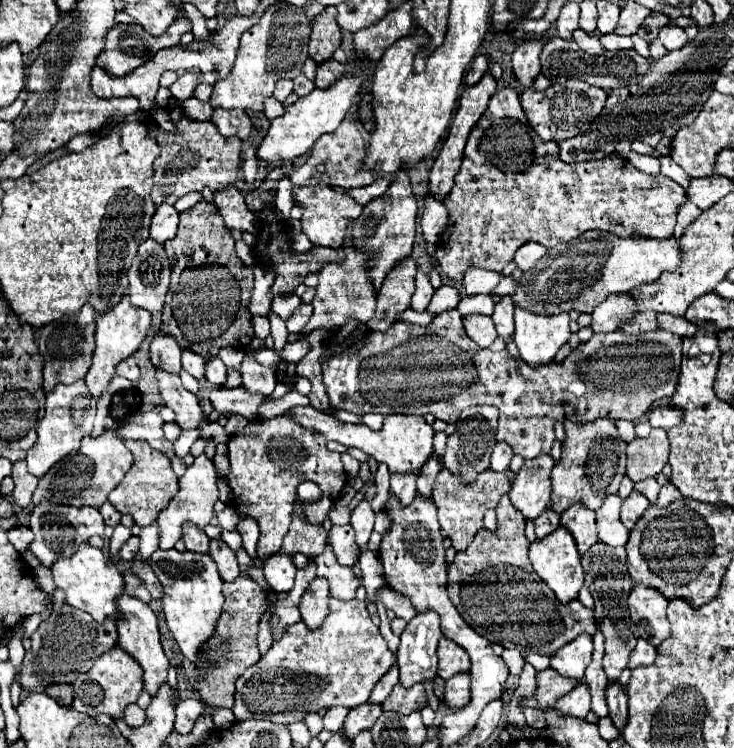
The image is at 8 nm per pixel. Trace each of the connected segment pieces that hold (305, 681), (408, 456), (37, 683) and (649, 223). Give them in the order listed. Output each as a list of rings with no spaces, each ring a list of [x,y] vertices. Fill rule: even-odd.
[[[330,597],[328,619],[324,619],[316,631],[308,631],[304,621],[288,627],[260,661],[248,667],[236,681],[236,719],[270,719],[288,725],[302,719],[296,717],[296,713],[366,703],[374,683],[392,667],[396,655],[388,649],[370,615],[360,613],[364,609],[360,605],[364,605],[364,601]]]
[[[310,405],[292,407],[284,415],[288,415],[288,419],[296,419],[296,423],[300,423],[300,427],[308,427],[308,429],[324,435],[324,439],[328,439],[328,441],[338,441],[338,443],[342,443],[346,447],[358,447],[366,455],[372,455],[376,461],[386,463],[390,473],[418,473],[420,467],[424,465],[424,461],[428,459],[428,455],[432,453],[434,429],[424,421],[424,417],[386,415],[382,429],[372,431],[368,427],[358,427],[358,425],[352,425],[352,423],[334,421],[332,415],[320,413]]]
[[[62,605],[62,609],[52,611],[52,615],[44,623],[40,623],[40,627],[30,637],[32,649],[26,651],[20,683],[26,689],[44,689],[46,685],[54,685],[54,683],[74,683],[76,677],[80,673],[86,673],[102,653],[110,651],[116,645],[116,639],[118,639],[118,631],[116,631],[116,623],[112,623],[112,619],[108,619],[108,623],[96,623],[88,613],[64,611],[64,605]]]
[[[500,87],[492,95],[488,111],[484,111],[480,123],[476,123],[468,135],[462,167],[456,173],[456,183],[448,193],[448,199],[444,199],[444,205],[450,213],[450,223],[438,241],[436,259],[448,277],[462,281],[468,265],[502,271],[504,265],[514,259],[518,247],[528,241],[538,241],[546,247],[554,247],[558,243],[576,239],[588,229],[602,229],[624,237],[644,235],[665,239],[673,235],[678,209],[686,203],[686,199],[686,189],[674,183],[670,177],[662,173],[644,175],[618,153],[584,163],[564,163],[558,157],[558,143],[542,141],[536,131],[532,131],[522,111],[518,93],[512,87]],[[486,137],[490,137],[490,143],[494,145],[492,151],[486,147]]]

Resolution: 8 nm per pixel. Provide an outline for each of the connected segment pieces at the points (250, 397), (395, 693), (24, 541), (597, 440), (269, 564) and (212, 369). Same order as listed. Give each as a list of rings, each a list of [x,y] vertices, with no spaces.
[[[234,387],[234,389],[214,389],[210,391],[210,403],[216,411],[230,411],[244,415],[248,419],[254,419],[258,415],[258,407],[272,401],[270,395],[262,393],[252,393],[244,387]]]
[[[396,683],[396,687],[392,689],[392,695],[388,695],[388,699],[382,703],[384,711],[392,709],[392,711],[400,711],[404,715],[420,709],[424,703],[428,701],[424,685],[416,683],[410,689],[402,687],[402,683]]]
[[[16,525],[16,527],[12,527],[12,531],[8,531],[8,539],[10,539],[12,545],[16,547],[16,551],[22,553],[22,551],[26,551],[28,545],[34,541],[34,535],[32,535],[30,527]]]
[[[596,419],[596,423],[564,423],[566,439],[562,443],[562,457],[552,469],[552,509],[566,511],[570,505],[582,501],[590,509],[600,507],[602,499],[618,491],[624,477],[626,441],[618,435],[614,419]]]
[[[270,555],[268,559],[260,559],[262,561],[262,569],[264,569],[264,577],[268,581],[268,585],[272,587],[272,591],[282,593],[282,591],[290,591],[294,585],[294,575],[296,575],[296,565],[292,563],[290,555]]]
[[[214,357],[206,363],[206,379],[212,385],[222,385],[226,381],[226,367],[218,357]]]

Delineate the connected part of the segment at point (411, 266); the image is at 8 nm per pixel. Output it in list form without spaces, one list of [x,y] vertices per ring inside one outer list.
[[[408,257],[400,267],[392,267],[388,271],[388,279],[384,279],[384,287],[380,287],[376,315],[368,321],[368,329],[386,331],[394,321],[396,313],[410,307],[410,297],[414,291],[414,275],[416,275],[416,259]]]

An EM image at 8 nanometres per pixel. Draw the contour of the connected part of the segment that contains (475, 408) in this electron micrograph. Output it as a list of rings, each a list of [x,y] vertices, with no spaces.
[[[472,405],[462,411],[462,417],[454,423],[456,431],[448,435],[446,451],[444,451],[444,467],[454,471],[462,481],[472,483],[476,473],[490,467],[490,453],[496,445],[496,423],[498,411],[492,405]]]

